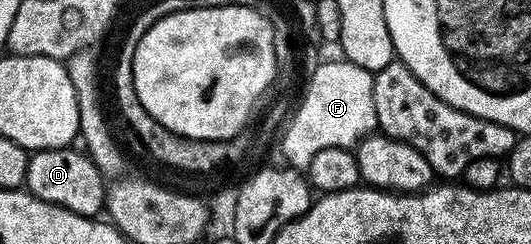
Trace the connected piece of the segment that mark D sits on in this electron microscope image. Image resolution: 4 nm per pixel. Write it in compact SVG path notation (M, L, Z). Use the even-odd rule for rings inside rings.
M74 146L54 147L34 152L27 160L26 190L41 201L69 209L78 215L98 216L104 210L107 198L105 176L90 155L82 150L75 151Z

